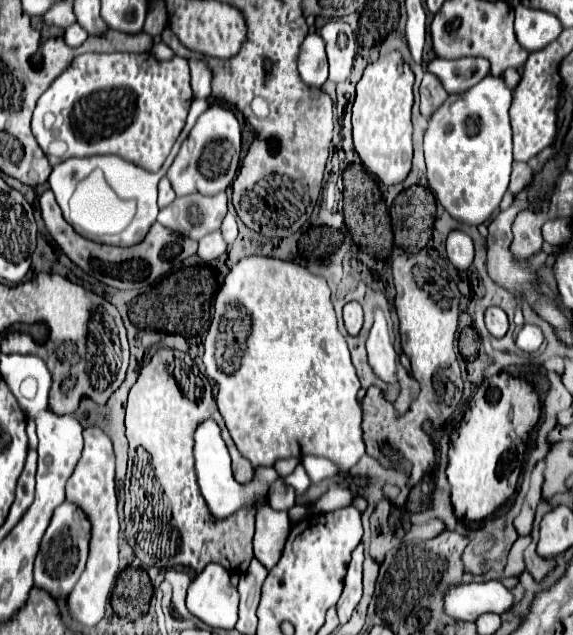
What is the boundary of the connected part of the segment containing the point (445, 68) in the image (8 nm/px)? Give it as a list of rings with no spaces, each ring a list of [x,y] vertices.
[[[435,58],[427,66],[427,72],[437,76],[449,94],[465,92],[475,82],[483,80],[489,74],[489,70],[491,64],[487,58],[457,58],[457,60]]]

